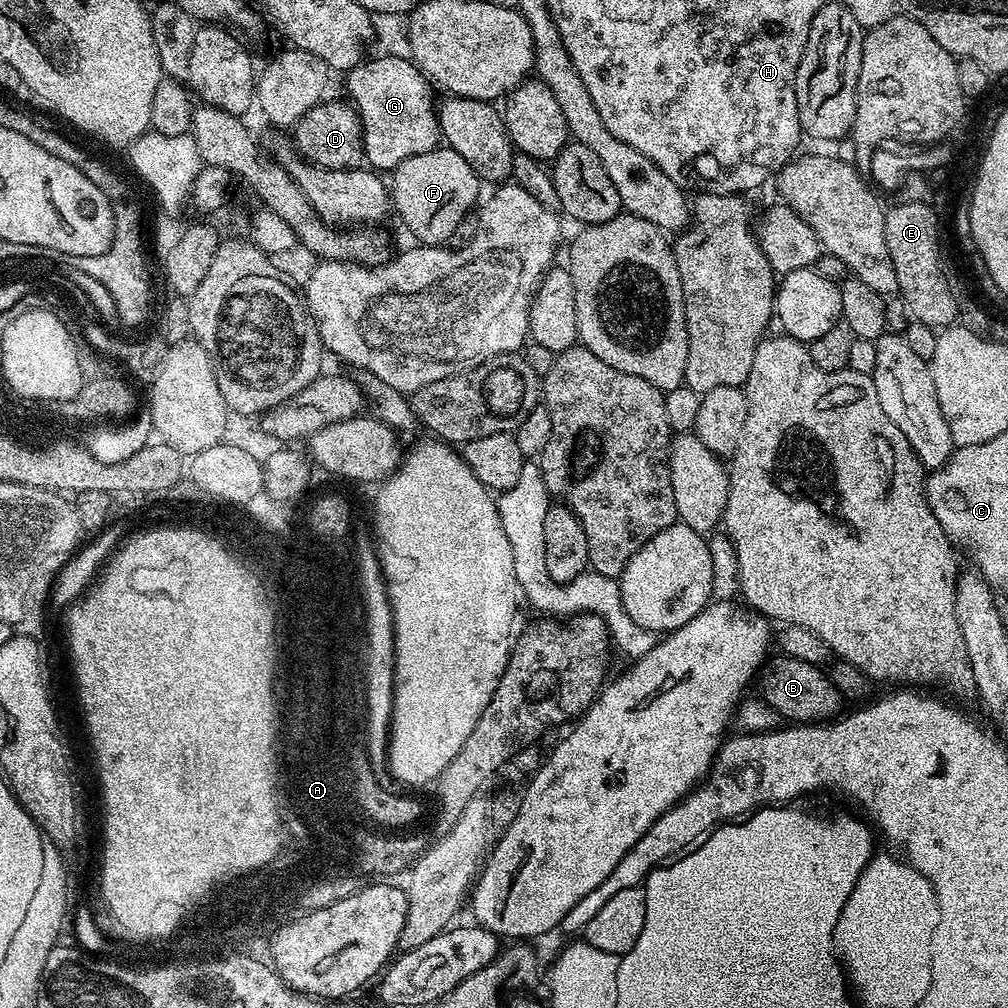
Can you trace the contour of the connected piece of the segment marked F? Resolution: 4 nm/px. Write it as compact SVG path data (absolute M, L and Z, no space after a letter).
M437 146L426 154L414 154L414 158L406 158L391 176L391 207L400 215L401 222L420 239L417 241L424 246L440 246L451 241L462 218L469 215L481 199L480 177L470 166L470 162L462 158L462 154L447 146Z

